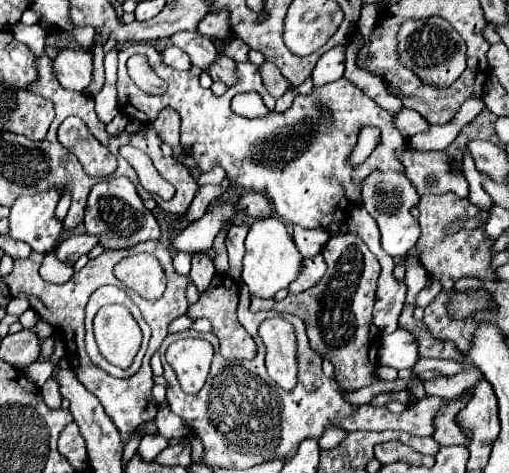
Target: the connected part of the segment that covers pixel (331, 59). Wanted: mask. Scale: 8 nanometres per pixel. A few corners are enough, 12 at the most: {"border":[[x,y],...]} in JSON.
{"border":[[345,46],[325,52],[311,78],[315,86],[339,80]]}

